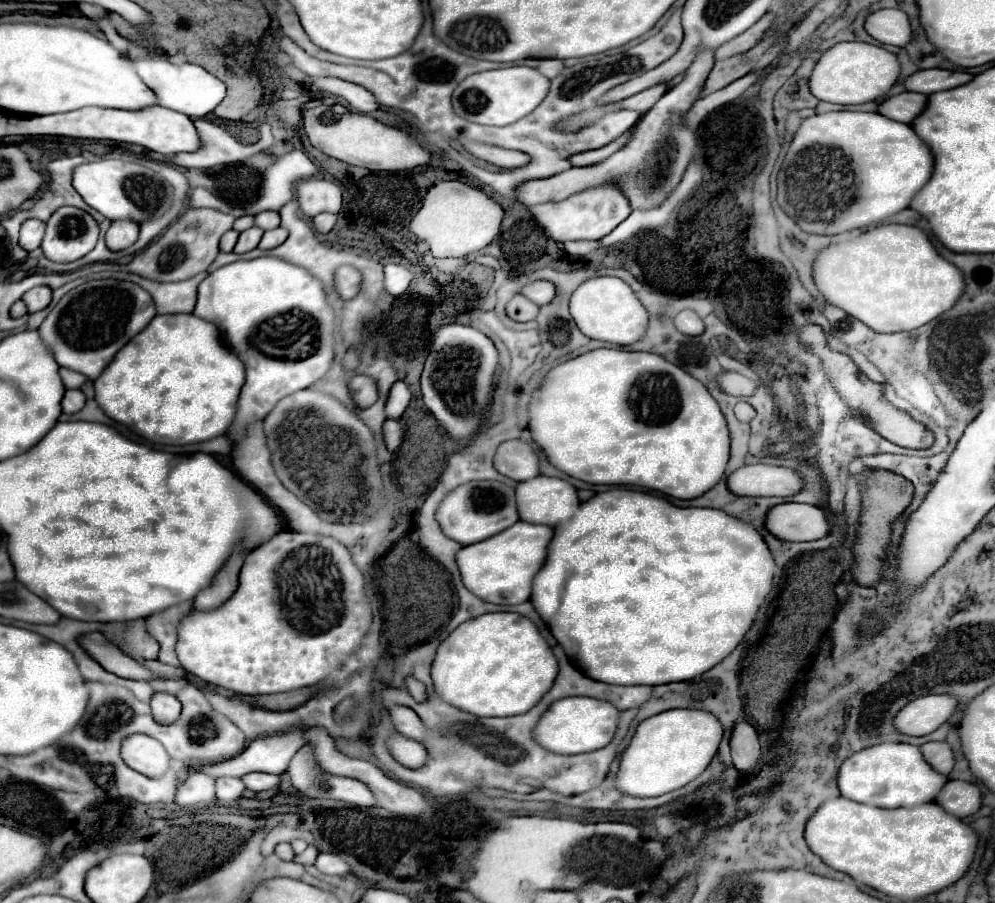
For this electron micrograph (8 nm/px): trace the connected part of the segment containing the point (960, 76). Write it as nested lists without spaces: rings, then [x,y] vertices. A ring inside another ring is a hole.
[[[919,70],[913,76],[905,80],[907,90],[911,92],[923,92],[923,94],[933,94],[933,92],[943,92],[951,90],[957,86],[963,86],[973,80],[973,74],[969,72],[951,72],[951,70]]]

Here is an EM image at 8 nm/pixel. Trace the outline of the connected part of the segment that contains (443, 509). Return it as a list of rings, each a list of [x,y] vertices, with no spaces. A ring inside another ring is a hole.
[[[469,482],[461,488],[453,490],[445,500],[441,502],[437,510],[437,520],[445,532],[445,536],[457,540],[463,546],[477,544],[481,540],[487,540],[515,522],[519,522],[517,512],[517,496],[515,488],[503,484],[503,482]]]

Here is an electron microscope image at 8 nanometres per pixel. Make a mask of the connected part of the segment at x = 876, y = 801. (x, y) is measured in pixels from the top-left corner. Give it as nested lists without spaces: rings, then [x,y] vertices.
[[[899,742],[877,744],[855,752],[849,760],[845,760],[837,776],[841,796],[879,808],[913,808],[935,802],[947,782],[949,778],[945,774],[935,772],[933,766],[925,762],[919,746]]]

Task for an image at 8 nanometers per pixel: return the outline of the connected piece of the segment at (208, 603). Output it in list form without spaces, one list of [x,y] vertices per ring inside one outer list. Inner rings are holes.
[[[233,554],[229,564],[225,564],[225,568],[217,574],[209,592],[201,592],[201,596],[197,596],[197,600],[193,600],[193,608],[195,610],[213,610],[213,608],[221,606],[223,602],[227,602],[239,586],[241,566],[243,566],[243,558],[239,554]]]

